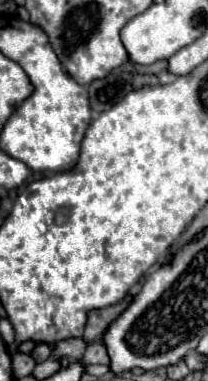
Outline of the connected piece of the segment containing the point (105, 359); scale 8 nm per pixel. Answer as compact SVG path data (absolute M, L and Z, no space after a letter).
M91 343L85 355L79 359L81 365L109 365L109 353L103 343Z

